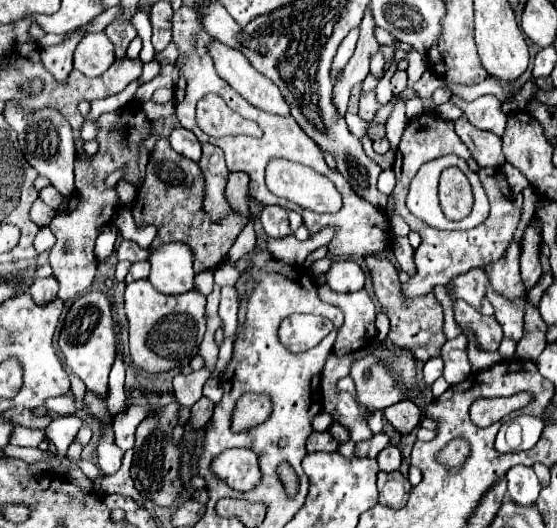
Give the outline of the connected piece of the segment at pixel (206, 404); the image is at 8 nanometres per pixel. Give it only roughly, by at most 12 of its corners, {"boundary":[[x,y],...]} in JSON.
{"boundary":[[206,397],[198,399],[188,419],[192,429],[206,427],[214,403]]}

